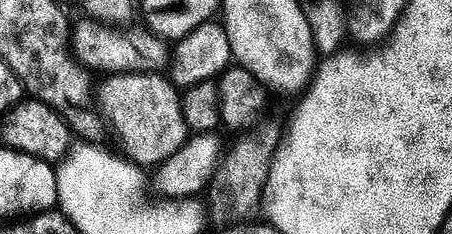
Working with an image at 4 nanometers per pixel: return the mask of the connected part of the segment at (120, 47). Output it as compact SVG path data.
M81 18L71 28L71 52L76 62L94 73L101 72L100 74L157 74L168 69L171 48L166 41L148 30L141 30L134 40L128 40L117 32L120 31L95 20Z

